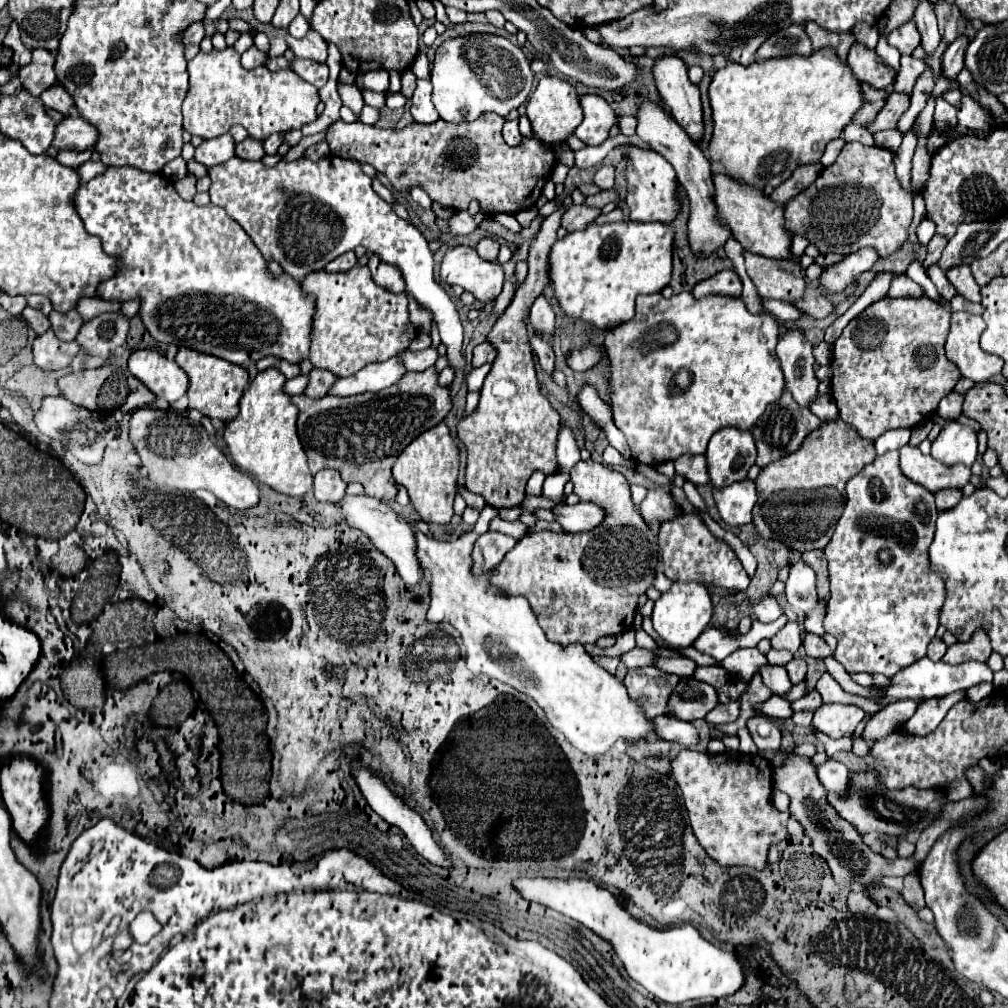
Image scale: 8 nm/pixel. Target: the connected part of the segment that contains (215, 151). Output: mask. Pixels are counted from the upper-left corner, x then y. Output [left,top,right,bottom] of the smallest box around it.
[194,134,236,168]

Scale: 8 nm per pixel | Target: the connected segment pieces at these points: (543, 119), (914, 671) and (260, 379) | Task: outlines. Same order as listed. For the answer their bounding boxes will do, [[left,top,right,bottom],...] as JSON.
[[526,76,582,146],[870,658,992,706],[222,368,312,498]]

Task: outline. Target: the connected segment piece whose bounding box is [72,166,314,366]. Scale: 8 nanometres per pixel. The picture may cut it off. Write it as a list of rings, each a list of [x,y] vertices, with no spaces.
[[[106,166],[106,172],[92,178],[86,184],[80,184],[80,188],[74,192],[74,208],[78,212],[78,216],[82,218],[86,230],[92,236],[100,236],[102,238],[103,250],[110,255],[118,258],[118,272],[110,278],[98,284],[96,288],[96,296],[102,300],[114,300],[114,302],[124,302],[124,300],[138,300],[140,304],[140,312],[138,316],[142,318],[146,330],[150,332],[150,336],[162,344],[176,344],[176,346],[188,346],[192,350],[198,352],[206,352],[218,358],[224,358],[232,364],[238,366],[248,366],[252,362],[258,362],[264,356],[278,356],[288,360],[290,364],[298,364],[302,358],[308,358],[308,346],[310,346],[310,324],[312,324],[312,314],[314,314],[314,298],[302,294],[300,284],[296,280],[292,280],[288,274],[282,274],[280,278],[276,278],[274,274],[270,274],[268,270],[268,262],[264,262],[264,258],[258,254],[256,244],[248,238],[248,234],[244,234],[244,228],[240,224],[236,224],[236,220],[232,220],[226,210],[222,210],[220,206],[208,204],[208,206],[196,206],[194,202],[186,202],[180,198],[180,194],[176,194],[174,184],[168,182],[160,172],[156,174],[148,174],[142,172],[134,166]]]

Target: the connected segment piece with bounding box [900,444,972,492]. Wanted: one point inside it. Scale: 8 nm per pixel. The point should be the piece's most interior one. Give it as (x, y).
(921, 469)

